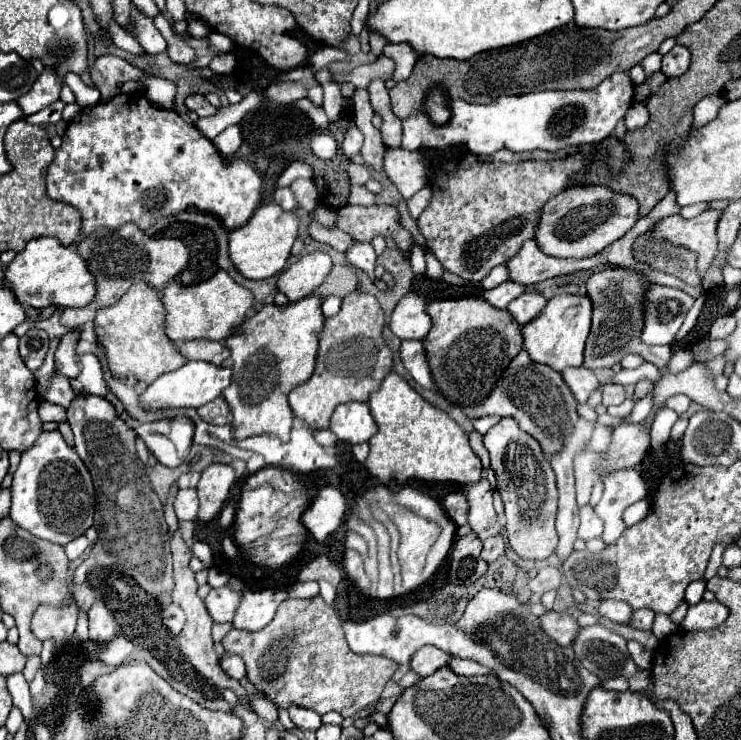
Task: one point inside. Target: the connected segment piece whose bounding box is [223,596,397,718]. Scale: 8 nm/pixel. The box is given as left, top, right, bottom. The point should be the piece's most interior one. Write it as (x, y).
(301, 658)

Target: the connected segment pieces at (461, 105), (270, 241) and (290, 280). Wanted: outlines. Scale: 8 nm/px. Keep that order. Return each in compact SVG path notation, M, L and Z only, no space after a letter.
M615 72L593 90L545 90L521 96L499 96L491 104L479 106L463 100L449 100L451 122L435 126L427 114L417 110L403 122L403 148L449 148L467 144L473 154L491 154L501 148L511 152L561 150L565 146L597 144L607 138L633 104L633 82L629 72Z
M263 204L255 210L243 228L229 232L229 256L237 270L251 280L263 280L277 274L287 258L291 256L291 246L299 236L301 218L295 212L285 212L279 204Z
M315 250L305 254L299 262L291 264L287 272L281 274L277 282L277 290L281 290L289 302L297 302L319 288L325 278L329 276L329 270L333 268L333 262L329 260L329 254L323 250Z

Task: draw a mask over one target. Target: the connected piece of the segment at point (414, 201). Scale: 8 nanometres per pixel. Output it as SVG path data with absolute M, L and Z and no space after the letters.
M425 186L423 190L419 190L409 202L407 202L407 206L409 206L409 212L411 212L411 216L413 216L413 220L419 220L419 216L421 216L421 212L425 210L425 206L429 204L429 200L431 200L431 188L429 186Z

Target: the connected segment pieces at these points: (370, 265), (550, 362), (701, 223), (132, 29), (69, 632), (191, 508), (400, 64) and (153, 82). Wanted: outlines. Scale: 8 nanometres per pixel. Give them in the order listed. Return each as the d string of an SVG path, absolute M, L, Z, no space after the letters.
M370 242L358 244L358 255L345 255L345 257L351 264L368 273L372 282L375 281L376 277L373 270L375 270L377 254Z
M559 294L547 302L543 312L521 328L523 344L533 362L547 364L555 372L563 372L569 366L583 364L585 340L591 328L591 302L587 296Z
M705 210L699 216L685 220L669 216L655 224L655 238L669 240L675 246L685 246L699 254L698 274L703 274L703 264L711 264L717 248L717 224L723 210Z
M135 4L131 6L129 24L131 26L125 28L125 32L129 36L133 36L149 56L155 56L155 54L161 54L161 52L167 50L167 42L161 36L161 32L155 28L153 20L149 16L145 16Z
M69 604L65 608L41 606L33 614L31 632L37 640L53 638L57 642L67 642L73 636L77 622L77 604Z
M195 488L179 490L175 498L175 514L179 520L195 520L199 512L199 494Z
M385 44L383 56L389 56L395 60L395 72L393 72L395 82L407 80L419 58L419 54L409 44Z
M145 75L145 84L147 84L147 98L155 102L159 108L173 108L173 98L175 98L175 84L151 76Z

